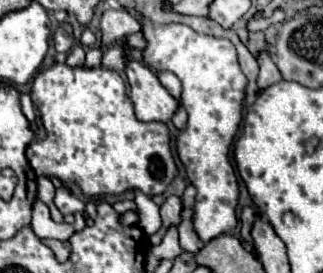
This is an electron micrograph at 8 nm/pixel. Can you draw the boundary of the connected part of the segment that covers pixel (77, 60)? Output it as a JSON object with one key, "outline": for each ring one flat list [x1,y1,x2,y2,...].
{"outline":[[76,44,76,46,70,50,70,54,68,54,68,58,66,58,66,64,68,64,68,66,82,66,82,64,84,64,84,58,86,58,86,50,84,50,80,44]]}

